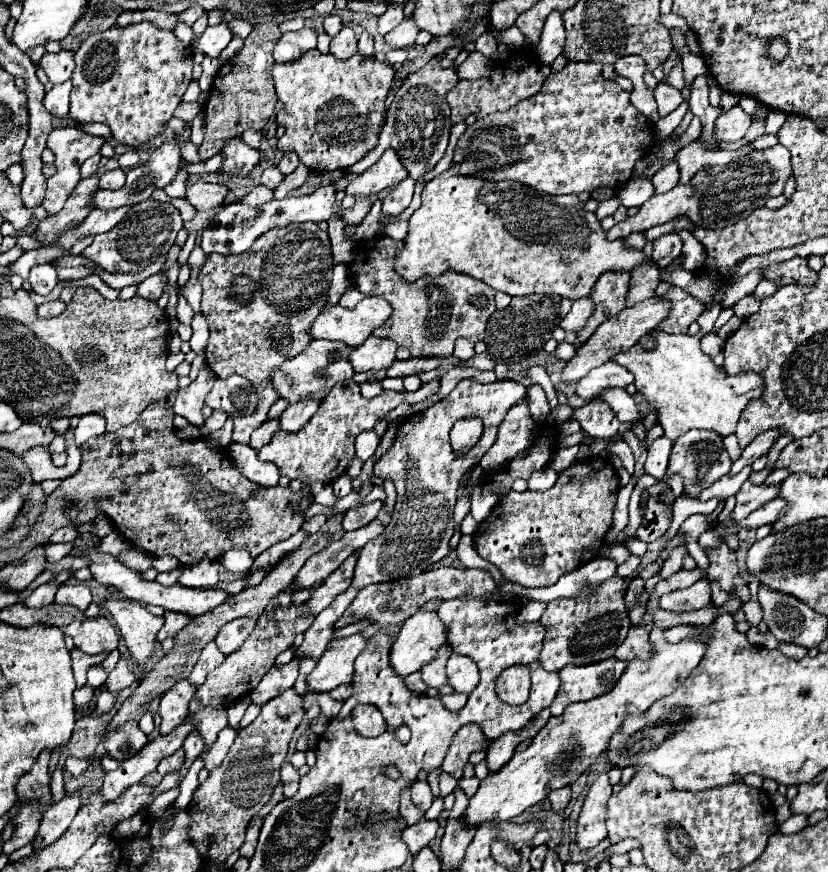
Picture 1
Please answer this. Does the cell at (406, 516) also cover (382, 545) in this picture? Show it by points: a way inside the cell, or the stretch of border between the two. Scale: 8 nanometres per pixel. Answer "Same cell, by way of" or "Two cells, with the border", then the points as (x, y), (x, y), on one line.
Same cell, by way of (403, 538)

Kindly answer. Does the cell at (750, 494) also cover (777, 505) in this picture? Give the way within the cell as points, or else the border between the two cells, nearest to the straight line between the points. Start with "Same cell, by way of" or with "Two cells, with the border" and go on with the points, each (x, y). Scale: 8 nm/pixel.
Two cells, with the border (738, 525), (753, 510), (776, 499)

